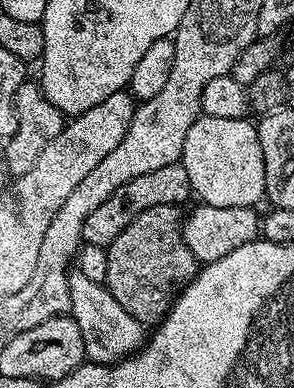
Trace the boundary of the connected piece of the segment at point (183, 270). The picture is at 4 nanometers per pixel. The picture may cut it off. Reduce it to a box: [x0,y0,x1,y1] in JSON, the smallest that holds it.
[106,206,199,327]

